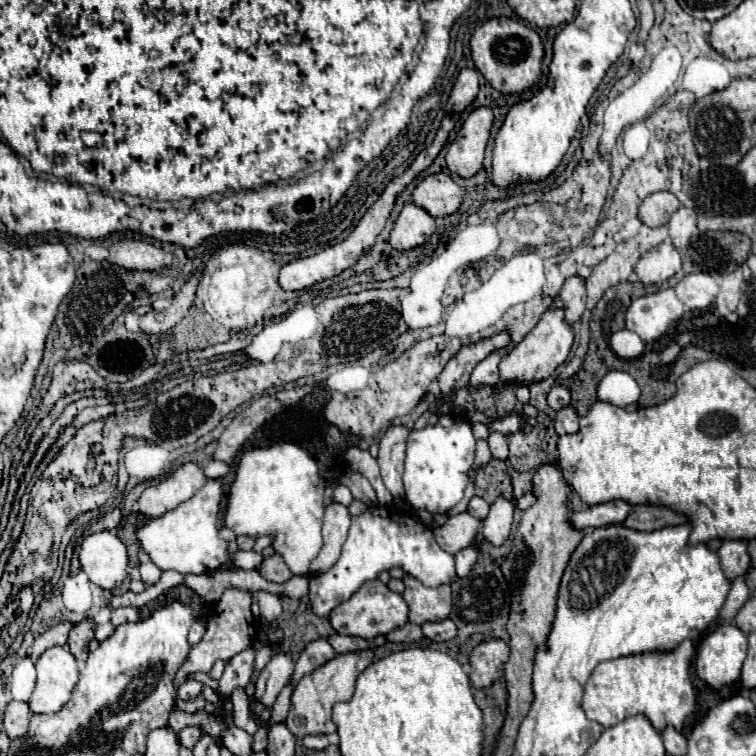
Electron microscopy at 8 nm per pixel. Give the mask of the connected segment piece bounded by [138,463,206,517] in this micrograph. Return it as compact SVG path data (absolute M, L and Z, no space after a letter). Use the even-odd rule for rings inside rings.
M184 463L172 475L162 479L158 485L144 489L144 493L138 499L140 511L146 517L160 517L166 511L190 499L204 483L206 483L204 471L196 463Z

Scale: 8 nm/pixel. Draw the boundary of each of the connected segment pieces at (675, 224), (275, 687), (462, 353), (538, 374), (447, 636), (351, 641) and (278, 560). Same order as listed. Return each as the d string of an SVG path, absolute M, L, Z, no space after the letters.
M680 207L668 221L668 231L672 237L672 243L680 249L686 247L690 241L692 231L696 229L696 213L690 207Z
M290 651L274 653L256 681L256 699L264 705L274 705L284 685L290 683L292 673L294 673L292 653Z
M500 331L494 337L482 339L478 343L470 343L464 345L444 367L444 371L440 373L438 381L440 381L440 389L446 397L450 397L454 393L454 389L460 389L464 385L468 385L468 377L472 375L474 367L488 357L492 351L496 349L504 349L510 345L510 333L508 331Z
M558 305L552 311L546 311L538 325L518 343L510 349L510 353L500 361L500 377L506 381L516 381L516 383L536 383L540 379L546 379L554 373L556 367L560 367L574 343L574 333L572 325L564 317L564 307Z
M450 619L436 621L436 623L424 623L422 633L432 641L450 641L456 637L456 625Z
M332 635L328 637L328 643L334 647L336 653L350 653L350 651L362 651L368 649L370 643L360 637L342 637L342 635Z
M274 553L270 557L266 557L258 569L258 573L268 579L268 581L274 581L274 583L286 583L290 577L292 577L292 571L286 567L282 555Z

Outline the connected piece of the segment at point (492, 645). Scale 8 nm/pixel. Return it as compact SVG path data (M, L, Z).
M490 639L480 643L472 653L470 653L470 683L474 689L484 689L490 687L504 669L504 663L508 661L508 643L502 639Z

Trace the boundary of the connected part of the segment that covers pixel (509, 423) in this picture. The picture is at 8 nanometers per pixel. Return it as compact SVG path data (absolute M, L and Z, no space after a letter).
M510 415L510 417L500 419L500 421L496 421L496 423L498 423L498 429L494 429L494 431L502 433L504 437L508 437L510 433L516 433L516 431L524 425L524 421L522 421L518 415Z

